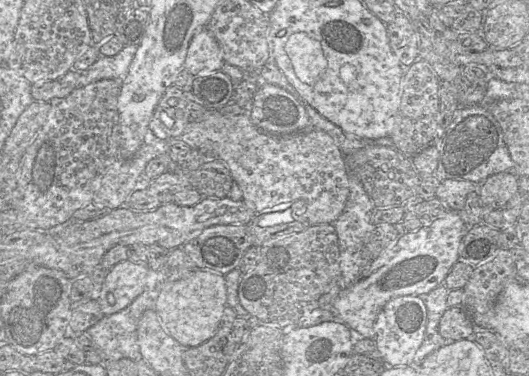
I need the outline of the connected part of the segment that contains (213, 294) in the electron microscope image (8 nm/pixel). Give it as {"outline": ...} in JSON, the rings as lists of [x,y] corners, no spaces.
{"outline":[[[196,269],[160,291],[155,312],[168,334],[183,348],[189,348],[199,346],[215,335],[226,306],[224,276],[210,270]]]}

